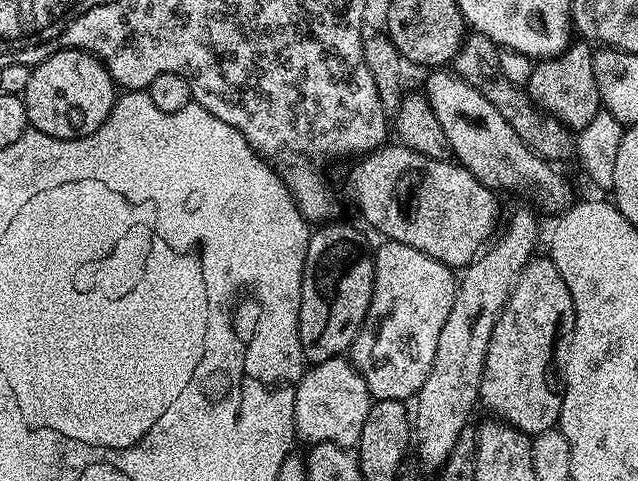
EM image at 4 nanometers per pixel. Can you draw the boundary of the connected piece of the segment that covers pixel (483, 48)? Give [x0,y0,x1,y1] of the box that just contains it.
[450,31,574,163]

